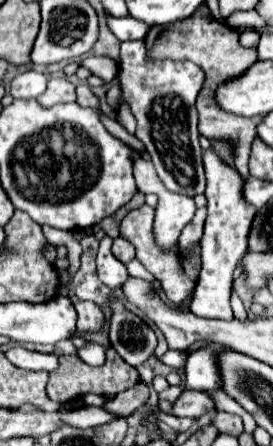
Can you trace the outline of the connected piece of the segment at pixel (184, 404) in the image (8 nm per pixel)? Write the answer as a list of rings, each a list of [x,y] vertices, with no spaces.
[[[185,390],[171,406],[169,414],[171,416],[189,416],[189,418],[199,418],[205,412],[213,412],[215,406],[211,398],[203,392],[197,390]]]

